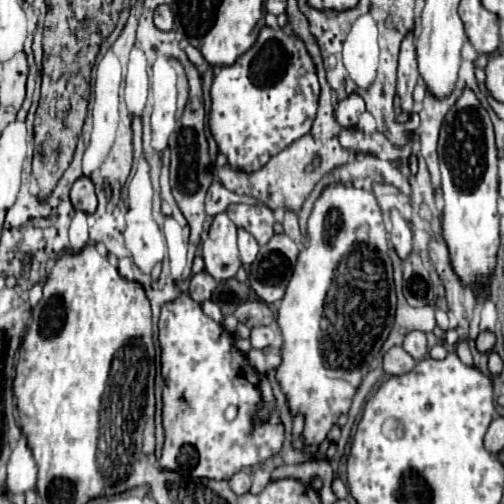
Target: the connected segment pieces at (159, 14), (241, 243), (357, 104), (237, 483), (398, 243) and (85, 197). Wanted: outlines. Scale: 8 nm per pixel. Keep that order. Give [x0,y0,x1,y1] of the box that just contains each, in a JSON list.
[[154,5,172,31],[238,229,260,265],[336,95,364,127],[230,471,252,495],[390,211,412,261],[70,177,96,213]]

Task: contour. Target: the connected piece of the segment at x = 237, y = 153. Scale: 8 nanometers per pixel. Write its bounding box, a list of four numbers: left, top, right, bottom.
[208,27,318,171]

